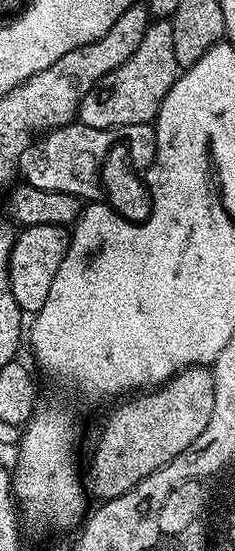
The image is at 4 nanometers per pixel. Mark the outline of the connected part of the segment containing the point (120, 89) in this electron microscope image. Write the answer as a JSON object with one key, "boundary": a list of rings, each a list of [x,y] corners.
{"boundary":[[[157,19],[143,35],[135,55],[119,67],[115,67],[81,100],[80,124],[100,129],[121,129],[124,125],[148,125],[154,120],[171,87],[179,76],[175,59],[175,35],[173,22]]]}

